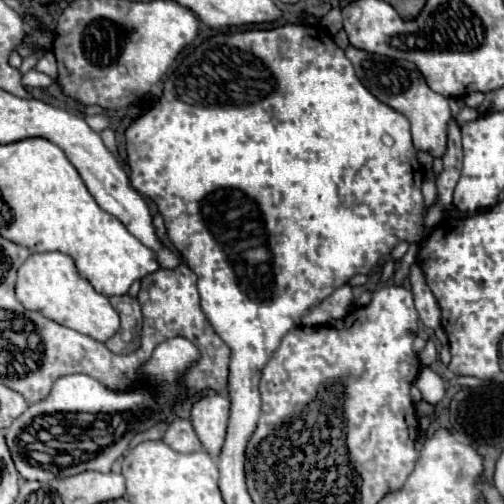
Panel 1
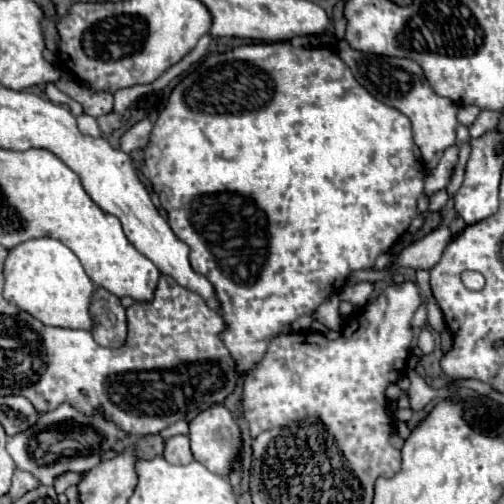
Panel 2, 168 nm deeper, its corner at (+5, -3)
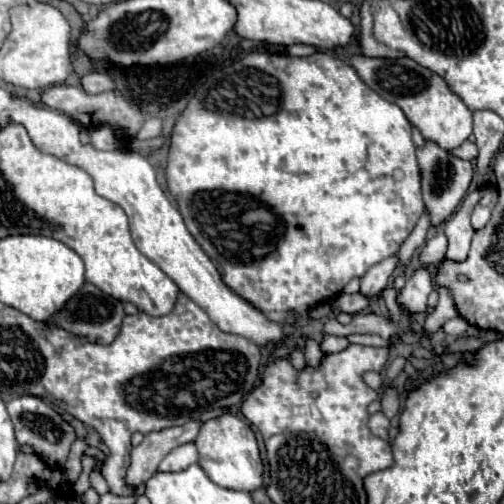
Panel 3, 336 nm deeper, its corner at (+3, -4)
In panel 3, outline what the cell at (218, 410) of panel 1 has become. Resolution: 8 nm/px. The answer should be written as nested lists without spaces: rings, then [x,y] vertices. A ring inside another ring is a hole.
[[[225,413],[217,419],[205,421],[195,439],[195,447],[199,451],[199,465],[219,487],[233,491],[255,491],[263,487],[263,459],[259,445],[255,433],[243,419]]]

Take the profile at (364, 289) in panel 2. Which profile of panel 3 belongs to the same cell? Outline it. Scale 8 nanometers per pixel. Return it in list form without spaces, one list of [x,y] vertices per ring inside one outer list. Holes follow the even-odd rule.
[[[391,255],[383,261],[379,261],[379,265],[373,265],[363,277],[361,277],[361,293],[363,295],[377,295],[389,281],[389,277],[393,275],[393,271],[399,265],[399,257]]]

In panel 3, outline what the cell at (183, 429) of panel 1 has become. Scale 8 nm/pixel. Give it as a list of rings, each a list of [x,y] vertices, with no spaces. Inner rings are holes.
[[[185,443],[185,445],[179,445],[175,447],[159,465],[159,471],[169,471],[169,473],[177,473],[177,471],[183,471],[187,469],[189,465],[197,463],[199,455],[197,455],[197,449],[193,443]]]

